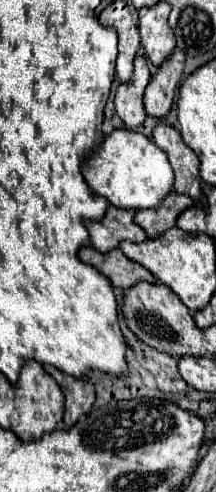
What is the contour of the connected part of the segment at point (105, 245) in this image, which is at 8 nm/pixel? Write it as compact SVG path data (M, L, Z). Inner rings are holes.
M110 205L102 221L86 221L92 247L100 253L108 253L124 239L136 243L146 241L148 235L140 225L134 223L134 213L134 209L116 209Z

